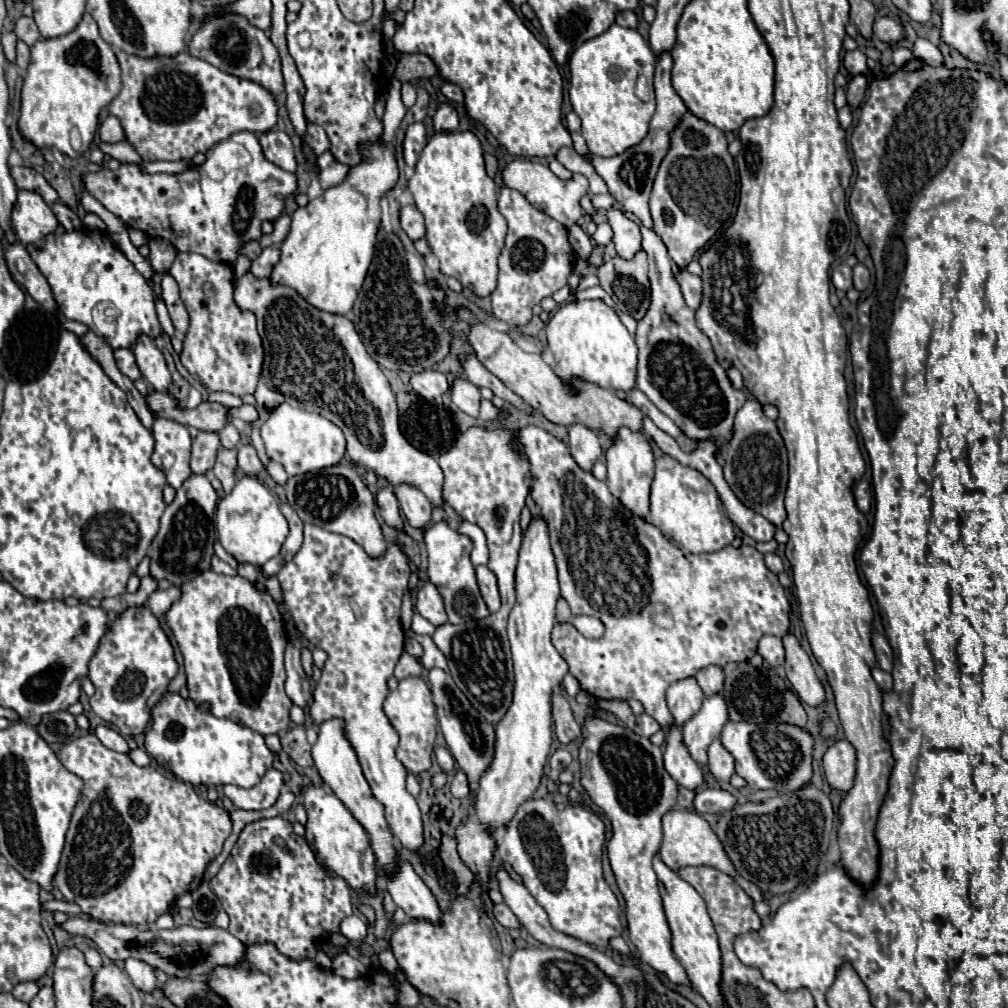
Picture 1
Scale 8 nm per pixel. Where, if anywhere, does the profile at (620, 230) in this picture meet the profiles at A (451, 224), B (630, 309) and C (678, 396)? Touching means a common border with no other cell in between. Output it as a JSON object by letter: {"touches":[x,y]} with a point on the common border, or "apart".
{"A":"apart","B":{"touches":[626,258]},"C":{"touches":[636,223]}}

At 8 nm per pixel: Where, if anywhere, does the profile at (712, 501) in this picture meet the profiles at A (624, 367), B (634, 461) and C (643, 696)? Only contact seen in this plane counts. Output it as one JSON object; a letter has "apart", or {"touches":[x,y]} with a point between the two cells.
{"A":"apart","B":{"touches":[650,489]},"C":{"touches":[678,546]}}

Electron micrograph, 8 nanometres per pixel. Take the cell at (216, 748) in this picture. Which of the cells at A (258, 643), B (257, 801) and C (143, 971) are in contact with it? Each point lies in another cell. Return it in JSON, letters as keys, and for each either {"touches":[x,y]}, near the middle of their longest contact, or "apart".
{"A":{"touches":[237,722]},"B":{"touches":[250,786]},"C":"apart"}

